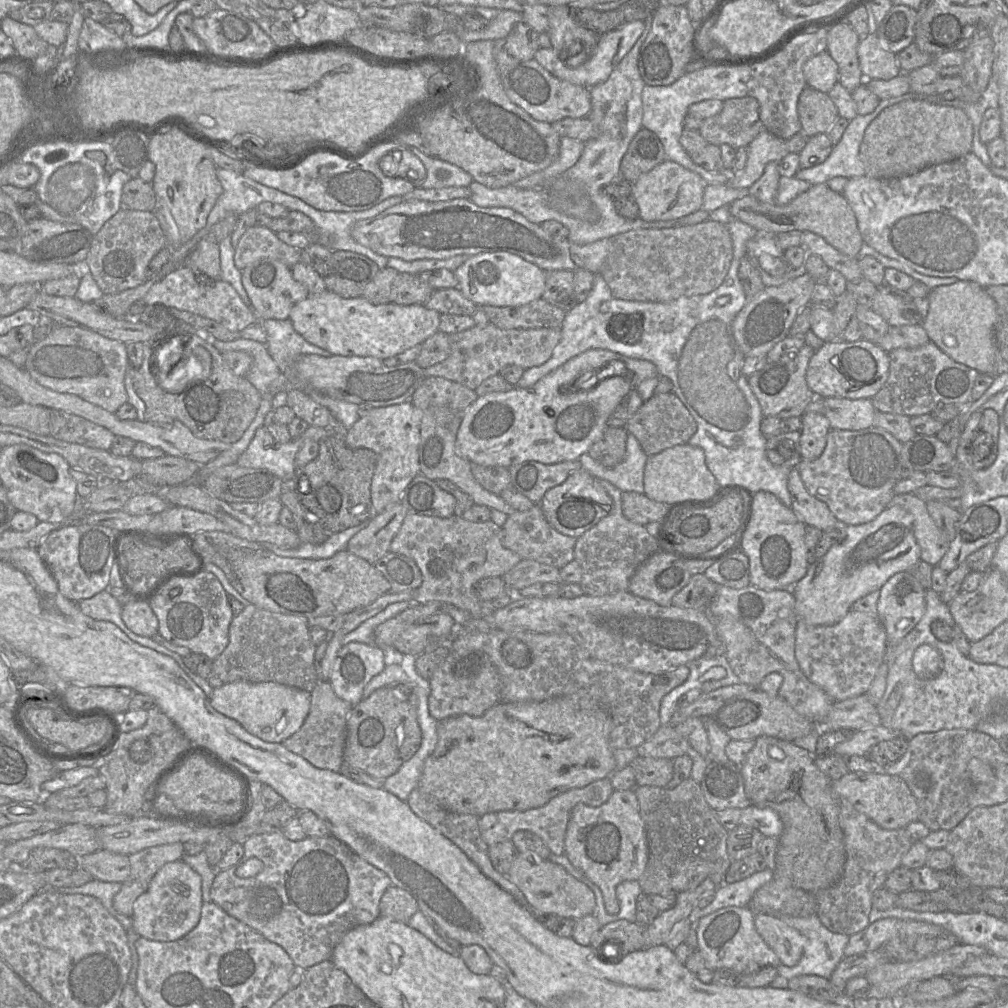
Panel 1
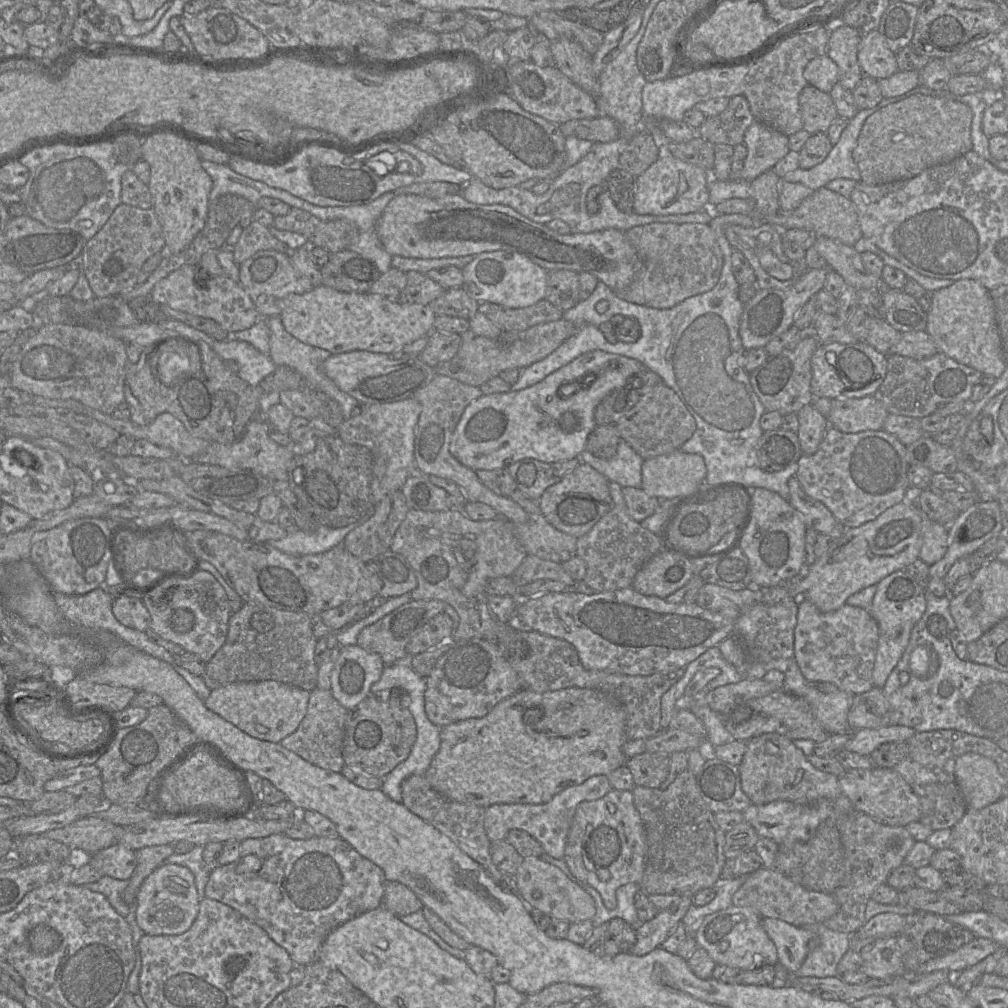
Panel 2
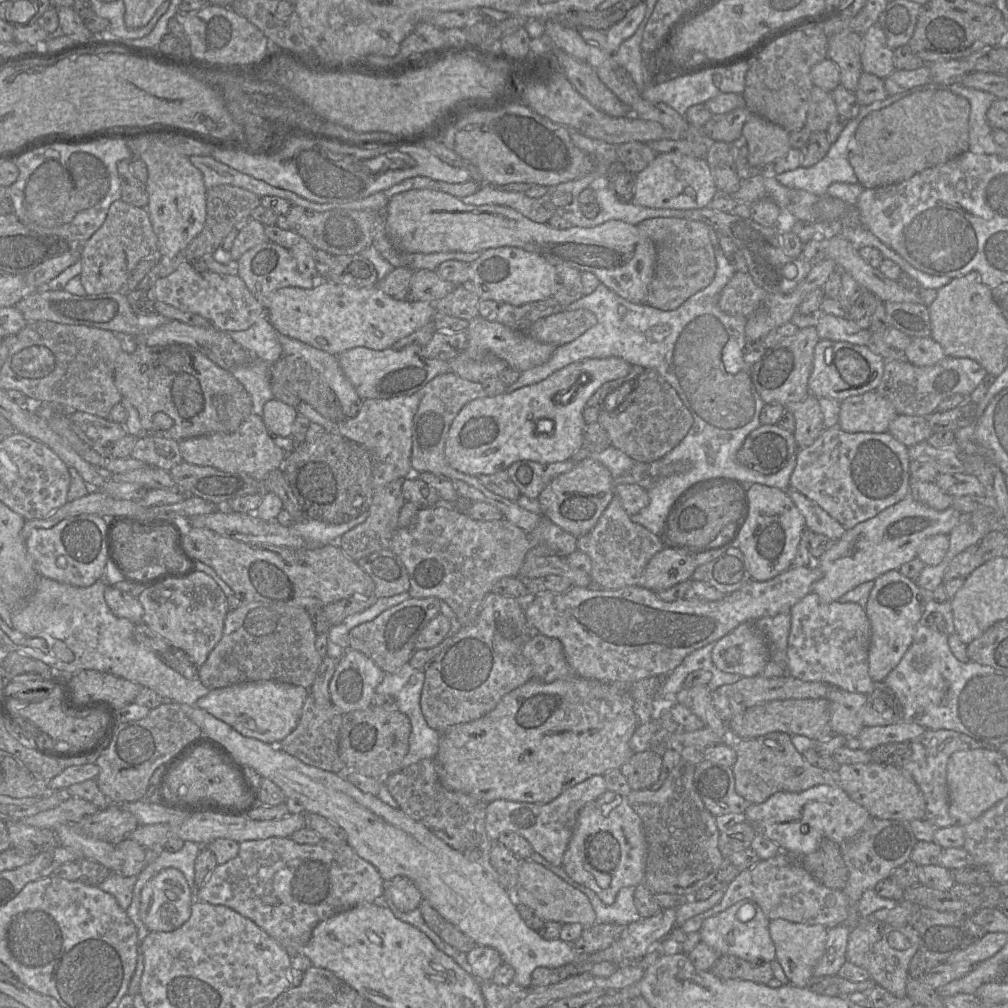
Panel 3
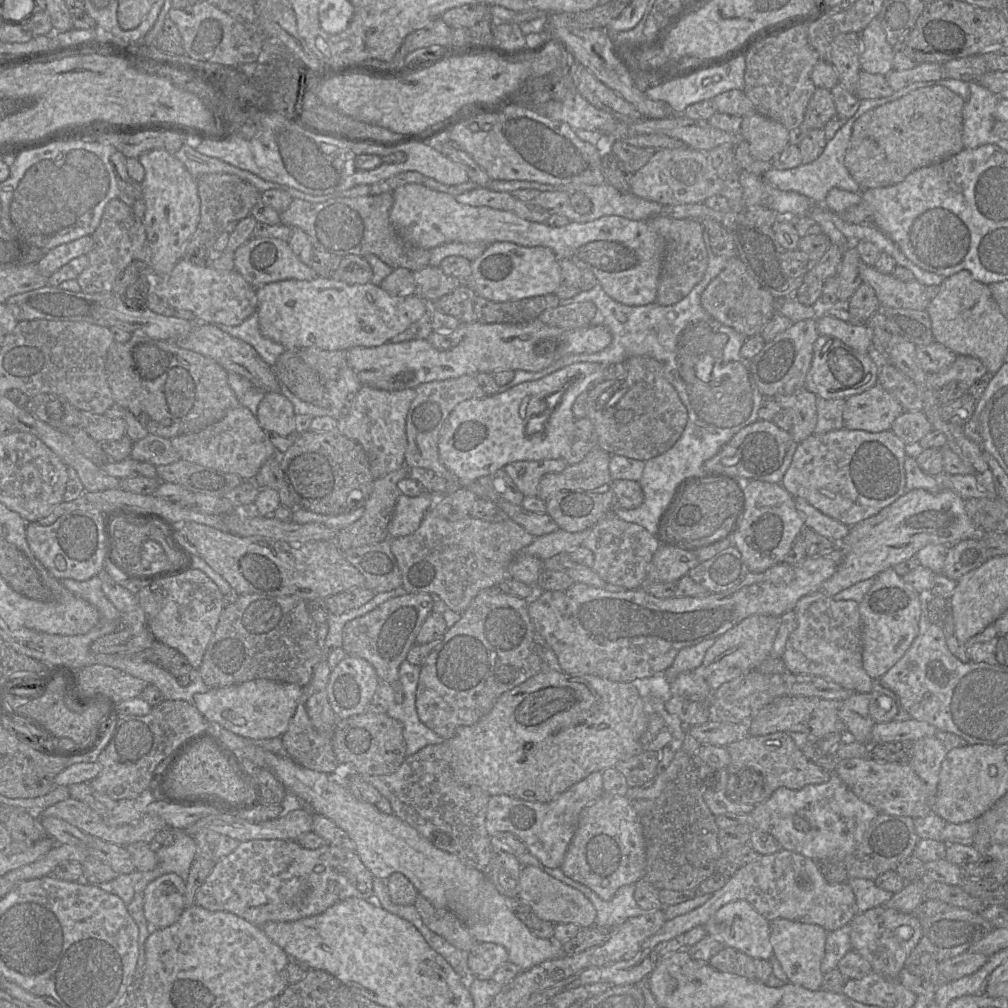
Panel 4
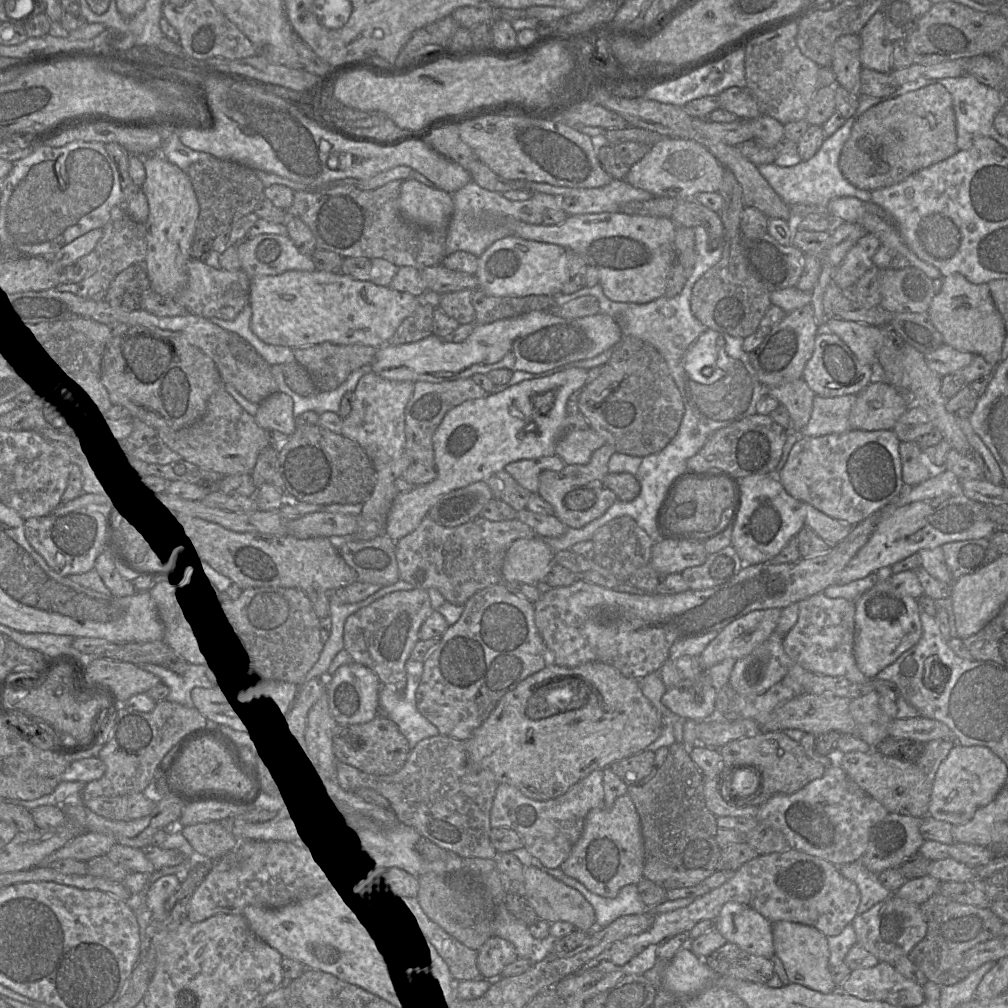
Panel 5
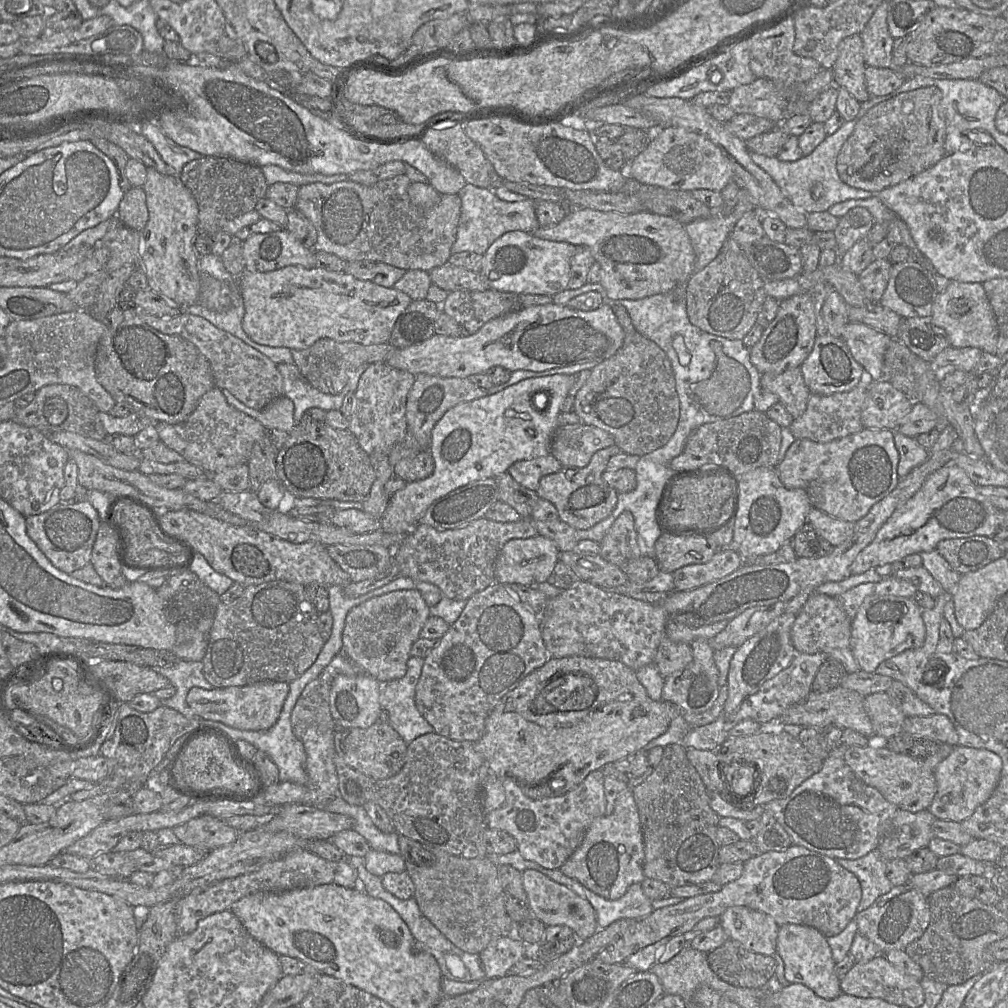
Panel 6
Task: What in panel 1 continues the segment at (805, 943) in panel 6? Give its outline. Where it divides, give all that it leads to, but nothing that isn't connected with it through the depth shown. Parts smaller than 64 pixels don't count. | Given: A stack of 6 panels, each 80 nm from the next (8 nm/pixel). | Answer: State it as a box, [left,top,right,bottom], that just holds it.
[755,914,805,967]

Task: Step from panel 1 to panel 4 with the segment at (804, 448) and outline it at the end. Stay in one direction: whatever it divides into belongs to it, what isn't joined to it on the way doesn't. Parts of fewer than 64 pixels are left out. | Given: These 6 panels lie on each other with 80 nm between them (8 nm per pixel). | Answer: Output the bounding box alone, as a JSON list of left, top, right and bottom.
[773,387,817,443]

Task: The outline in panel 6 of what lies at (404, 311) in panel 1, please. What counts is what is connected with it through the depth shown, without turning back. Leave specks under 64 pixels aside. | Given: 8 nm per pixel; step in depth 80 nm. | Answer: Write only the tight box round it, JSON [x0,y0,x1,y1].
[237,265,413,350]

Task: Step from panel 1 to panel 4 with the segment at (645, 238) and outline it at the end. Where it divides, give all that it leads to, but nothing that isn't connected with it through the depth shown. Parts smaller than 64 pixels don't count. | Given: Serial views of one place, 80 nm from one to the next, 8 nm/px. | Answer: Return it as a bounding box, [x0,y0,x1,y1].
[646,216,708,306]

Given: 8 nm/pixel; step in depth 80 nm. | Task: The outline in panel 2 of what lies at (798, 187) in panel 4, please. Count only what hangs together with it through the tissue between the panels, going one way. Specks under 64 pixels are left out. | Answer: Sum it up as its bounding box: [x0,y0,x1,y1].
[782,97,892,190]

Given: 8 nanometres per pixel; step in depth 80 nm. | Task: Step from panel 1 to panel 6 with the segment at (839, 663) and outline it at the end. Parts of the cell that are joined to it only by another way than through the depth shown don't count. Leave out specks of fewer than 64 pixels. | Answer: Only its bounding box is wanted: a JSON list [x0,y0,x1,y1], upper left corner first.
[790,593,860,674]

